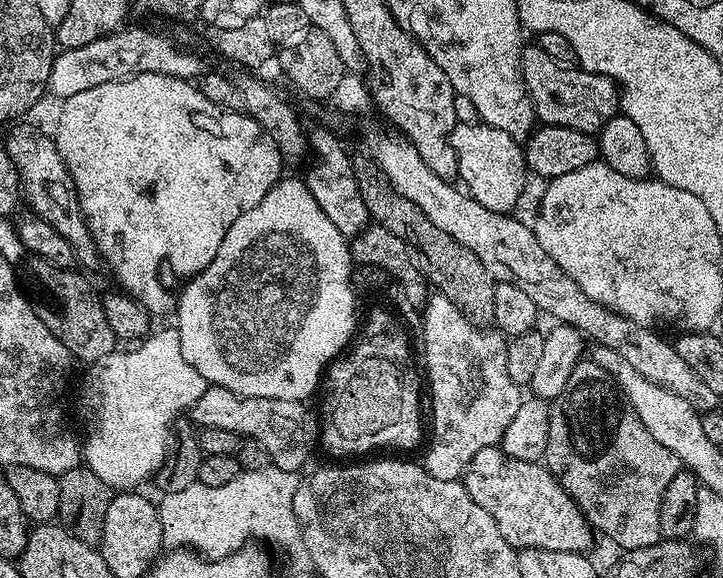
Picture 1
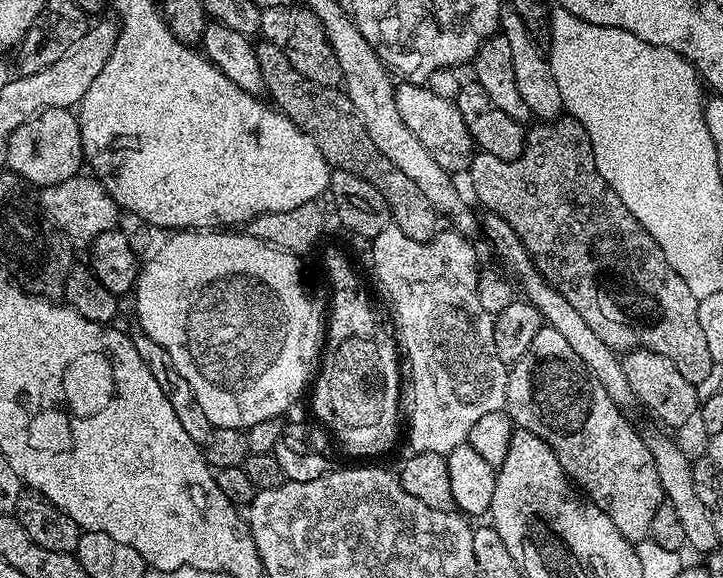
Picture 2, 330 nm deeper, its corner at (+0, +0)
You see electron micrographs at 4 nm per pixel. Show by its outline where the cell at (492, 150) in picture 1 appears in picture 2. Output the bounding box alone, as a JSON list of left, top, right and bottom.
[396,82,474,174]

